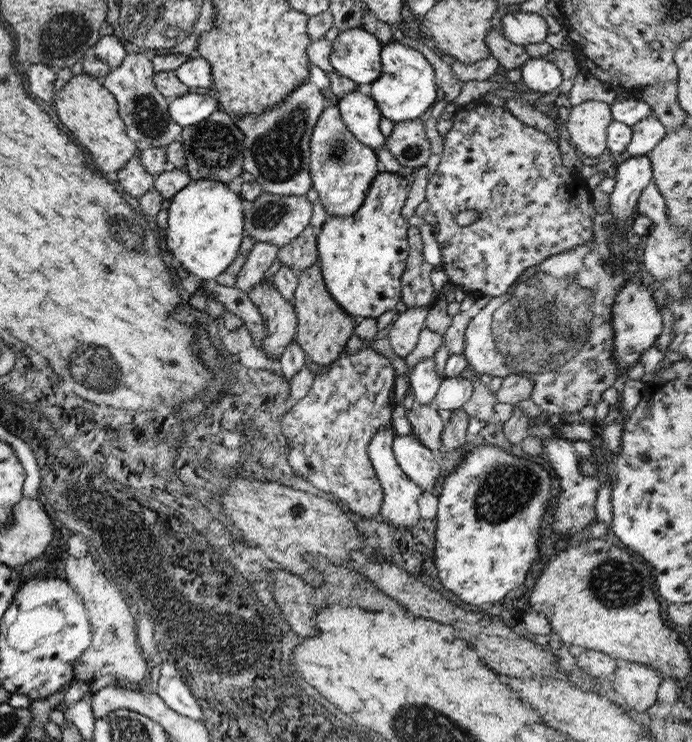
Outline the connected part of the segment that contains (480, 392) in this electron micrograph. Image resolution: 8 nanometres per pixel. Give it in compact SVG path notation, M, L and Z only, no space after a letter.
M469 368L461 372L460 375L469 379L473 385L470 399L465 404L462 404L461 408L469 417L477 418L477 420L485 422L494 420L495 412L493 411L493 406L495 406L496 398L492 390L487 387L487 384L480 383L477 375Z

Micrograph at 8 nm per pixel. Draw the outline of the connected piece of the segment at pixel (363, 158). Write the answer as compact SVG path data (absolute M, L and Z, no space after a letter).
M328 104L318 116L317 123L313 127L309 141L310 161L309 172L311 186L318 192L318 199L323 208L326 210L327 216L349 216L355 212L356 208L363 202L365 191L373 177L378 173L376 165L376 153L367 145L359 142L353 137L343 125L340 119L340 112L335 105Z

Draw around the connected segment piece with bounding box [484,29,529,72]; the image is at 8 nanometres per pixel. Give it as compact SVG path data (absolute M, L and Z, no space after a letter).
M489 30L485 36L484 43L490 56L497 60L505 72L521 66L529 60L525 53L524 46L513 44L505 40L505 36L499 30Z

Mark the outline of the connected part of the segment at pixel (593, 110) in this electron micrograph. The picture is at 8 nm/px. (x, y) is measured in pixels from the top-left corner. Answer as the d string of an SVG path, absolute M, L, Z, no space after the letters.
M586 100L570 106L568 115L561 118L565 138L575 150L579 150L587 158L596 159L606 149L606 128L612 121L610 106L597 100Z

